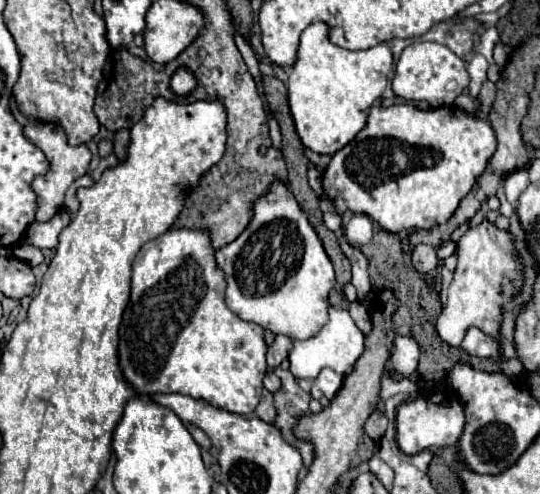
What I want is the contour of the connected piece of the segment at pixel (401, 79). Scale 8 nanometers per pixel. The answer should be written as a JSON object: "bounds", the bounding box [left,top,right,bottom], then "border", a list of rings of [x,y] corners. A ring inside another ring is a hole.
{"bounds":[393,42,469,106],"border":[[[415,42],[407,46],[395,66],[393,92],[405,100],[423,100],[433,106],[451,106],[469,84],[465,62],[447,46],[437,42]]]}

